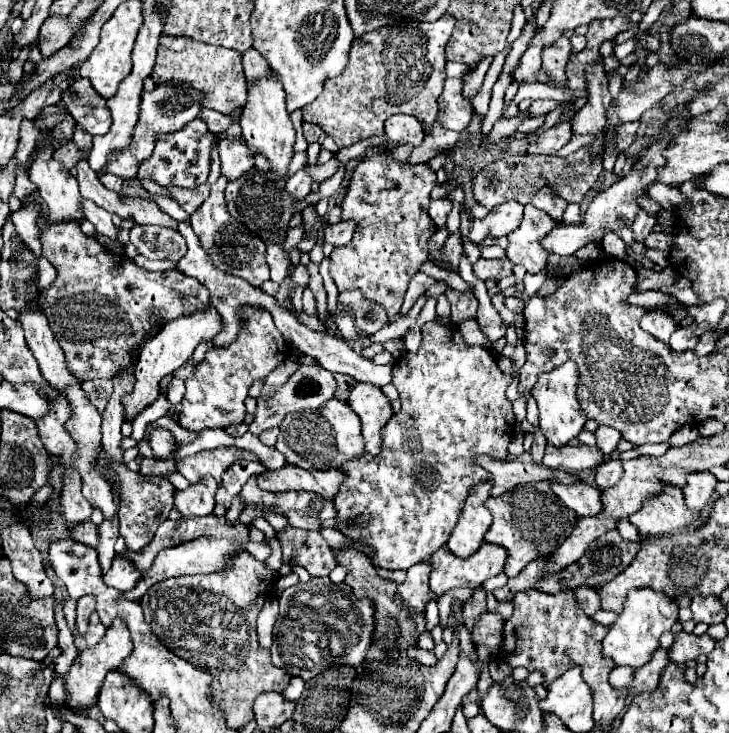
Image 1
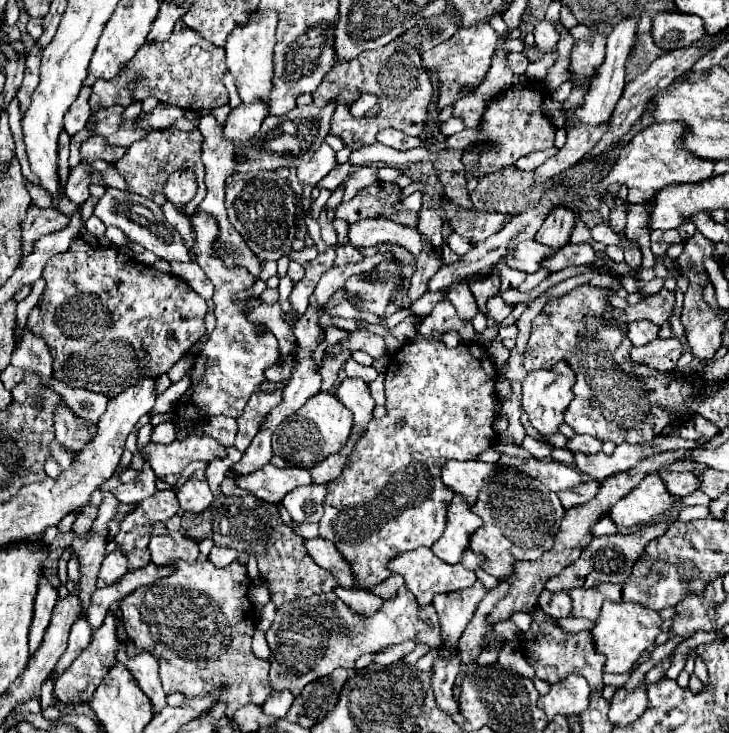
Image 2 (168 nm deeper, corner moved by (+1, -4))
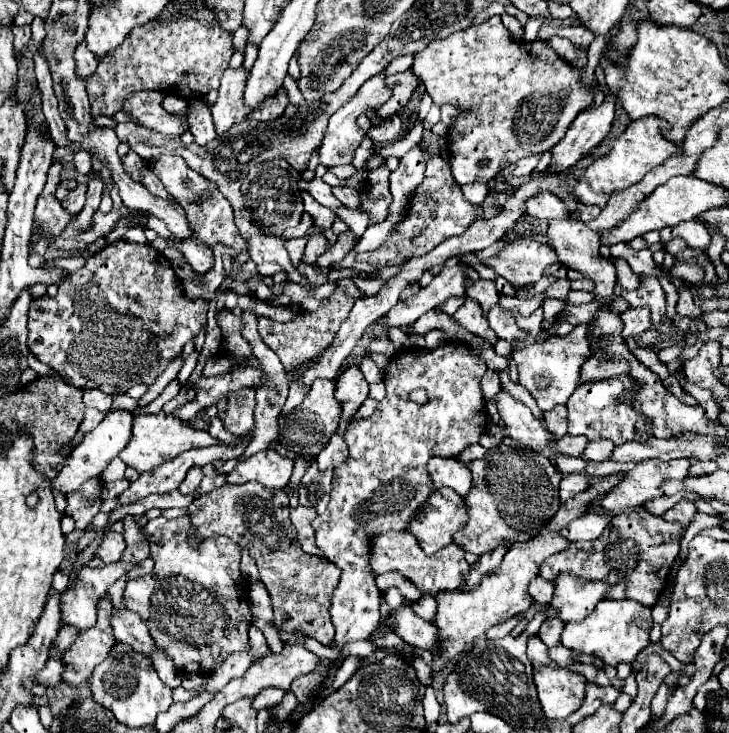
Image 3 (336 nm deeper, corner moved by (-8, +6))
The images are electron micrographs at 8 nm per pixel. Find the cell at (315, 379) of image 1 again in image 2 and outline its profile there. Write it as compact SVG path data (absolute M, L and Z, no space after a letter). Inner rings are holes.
M278 390L278 392L272 392L272 394L268 394L268 392L254 392L254 396L250 396L250 400L248 400L248 404L246 404L246 408L244 408L244 414L242 414L240 418L236 418L236 422L238 422L238 432L236 432L236 442L234 442L234 446L236 446L240 452L244 452L244 450L250 446L252 438L256 436L258 428L262 426L262 422L264 422L264 418L266 418L266 414L268 414L280 400L282 400L282 392L280 392L280 390Z

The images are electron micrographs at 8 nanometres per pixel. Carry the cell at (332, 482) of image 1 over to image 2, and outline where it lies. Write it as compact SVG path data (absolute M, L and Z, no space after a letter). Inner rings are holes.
M266 464L252 474L238 476L236 484L238 488L252 492L254 496L258 496L268 504L278 504L290 490L312 484L312 478L310 472L304 468L296 468L296 466L276 468L272 464Z

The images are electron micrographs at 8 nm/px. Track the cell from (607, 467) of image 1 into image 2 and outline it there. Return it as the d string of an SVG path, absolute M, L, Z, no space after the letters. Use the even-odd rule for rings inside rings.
M588 480L588 482L582 482L574 492L568 494L568 502L566 502L566 492L560 492L558 498L562 500L562 506L568 510L568 508L572 508L572 506L578 506L578 504L590 500L590 498L598 492L598 486L600 486L600 484L598 484L596 480Z

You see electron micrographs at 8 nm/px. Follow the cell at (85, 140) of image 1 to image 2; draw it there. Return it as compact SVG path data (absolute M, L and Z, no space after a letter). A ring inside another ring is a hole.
M82 86L82 92L78 94L78 100L74 100L74 104L70 106L70 112L66 112L66 120L64 120L64 130L74 136L78 134L82 128L86 128L86 122L90 118L90 106L88 106L88 98L90 98L92 88L90 86Z

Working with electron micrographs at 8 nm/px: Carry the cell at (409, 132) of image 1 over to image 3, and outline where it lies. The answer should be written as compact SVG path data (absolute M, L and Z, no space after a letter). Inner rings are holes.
M393 116L389 122L383 122L379 126L371 126L367 134L373 138L373 142L381 142L381 144L397 142L405 136L405 124L399 116Z

